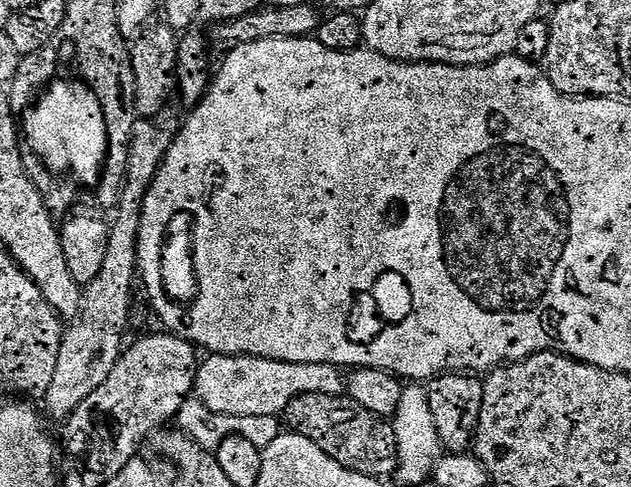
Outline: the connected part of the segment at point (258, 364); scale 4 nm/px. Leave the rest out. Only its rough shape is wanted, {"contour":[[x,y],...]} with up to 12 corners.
{"contour":[[212,354],[204,410],[280,416],[303,394],[338,394],[330,364]]}

